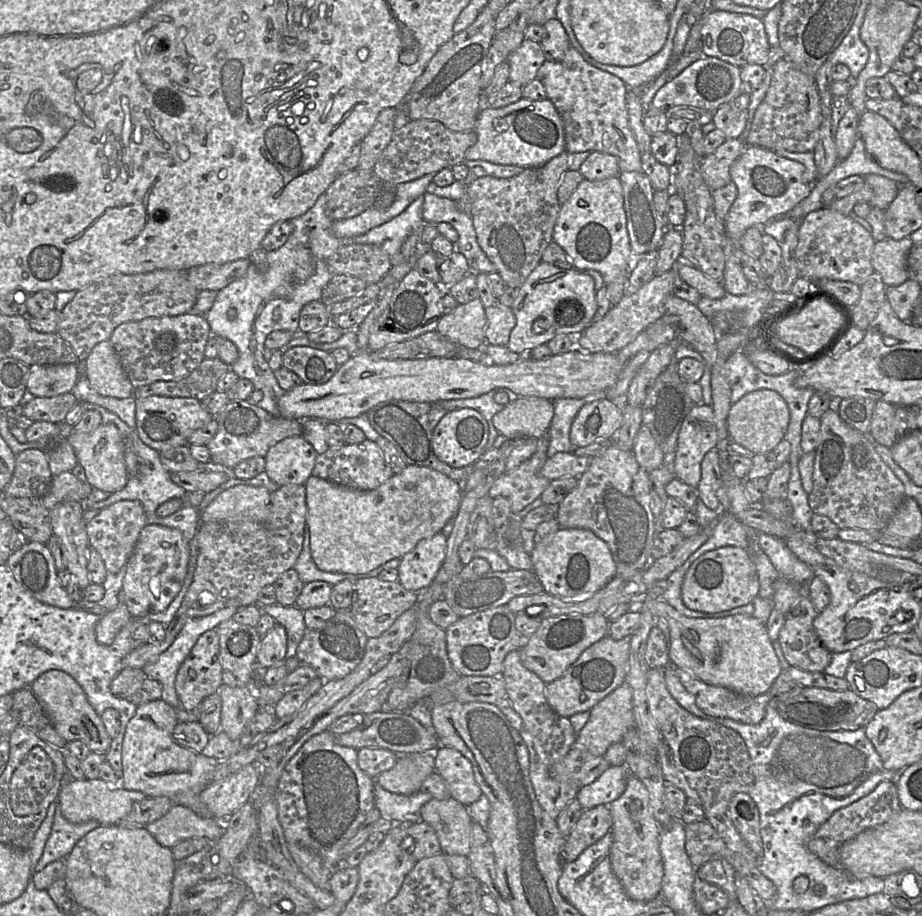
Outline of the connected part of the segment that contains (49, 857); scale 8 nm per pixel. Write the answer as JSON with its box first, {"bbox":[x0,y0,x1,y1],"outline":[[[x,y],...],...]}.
{"bbox":[35,805,100,872],"outline":[[[58,805],[51,833],[44,846],[43,854],[35,866],[35,872],[43,870],[56,860],[65,859],[82,837],[99,826],[100,823],[96,820],[78,824],[69,822],[62,815]]]}

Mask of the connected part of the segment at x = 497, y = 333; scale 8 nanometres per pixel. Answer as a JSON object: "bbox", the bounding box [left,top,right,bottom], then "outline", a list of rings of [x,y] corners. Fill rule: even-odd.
{"bbox":[485,303,516,346],"outline":[[[496,303],[485,308],[485,316],[487,318],[486,344],[507,346],[510,333],[516,325],[516,319],[511,308]]]}

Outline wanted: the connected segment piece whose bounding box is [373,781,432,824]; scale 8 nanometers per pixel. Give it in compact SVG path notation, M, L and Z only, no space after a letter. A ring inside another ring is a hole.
M374 781L373 792L374 807L393 824L422 821L421 807L432 798L430 793L421 790L410 795L392 793L381 787L377 781Z

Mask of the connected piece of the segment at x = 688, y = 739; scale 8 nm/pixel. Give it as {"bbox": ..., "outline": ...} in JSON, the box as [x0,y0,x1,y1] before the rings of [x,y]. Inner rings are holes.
{"bbox":[645,668,755,857],"outline":[[[649,668],[645,689],[650,712],[672,752],[675,764],[684,774],[689,785],[697,791],[701,799],[705,821],[716,830],[732,851],[740,853],[744,857],[755,856],[732,823],[728,811],[731,798],[740,792],[748,794],[754,783],[754,776],[751,773],[751,759],[745,741],[736,731],[713,721],[701,719],[681,707],[669,693],[664,673],[665,668]]]}

